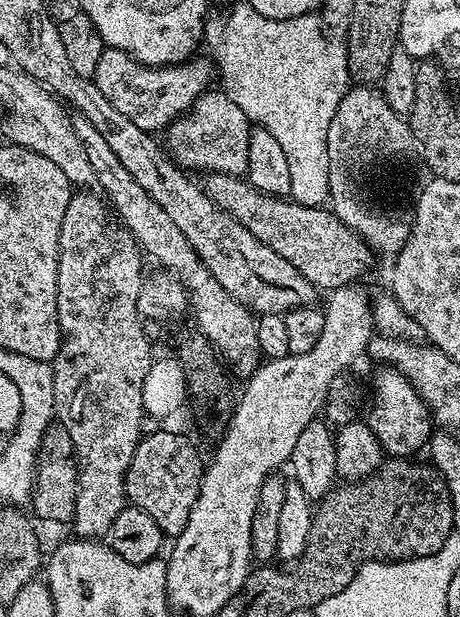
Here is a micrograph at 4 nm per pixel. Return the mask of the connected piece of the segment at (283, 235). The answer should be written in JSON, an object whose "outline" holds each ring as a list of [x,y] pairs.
{"outline":[[[210,172],[204,177],[205,195],[225,212],[230,219],[239,222],[251,232],[259,242],[266,244],[285,258],[307,278],[318,290],[344,288],[357,282],[357,279],[373,264],[374,249],[359,233],[352,232],[324,207],[307,208],[294,204],[292,199],[268,196],[257,188],[249,186],[248,179],[235,176],[224,176],[221,172]]]}

